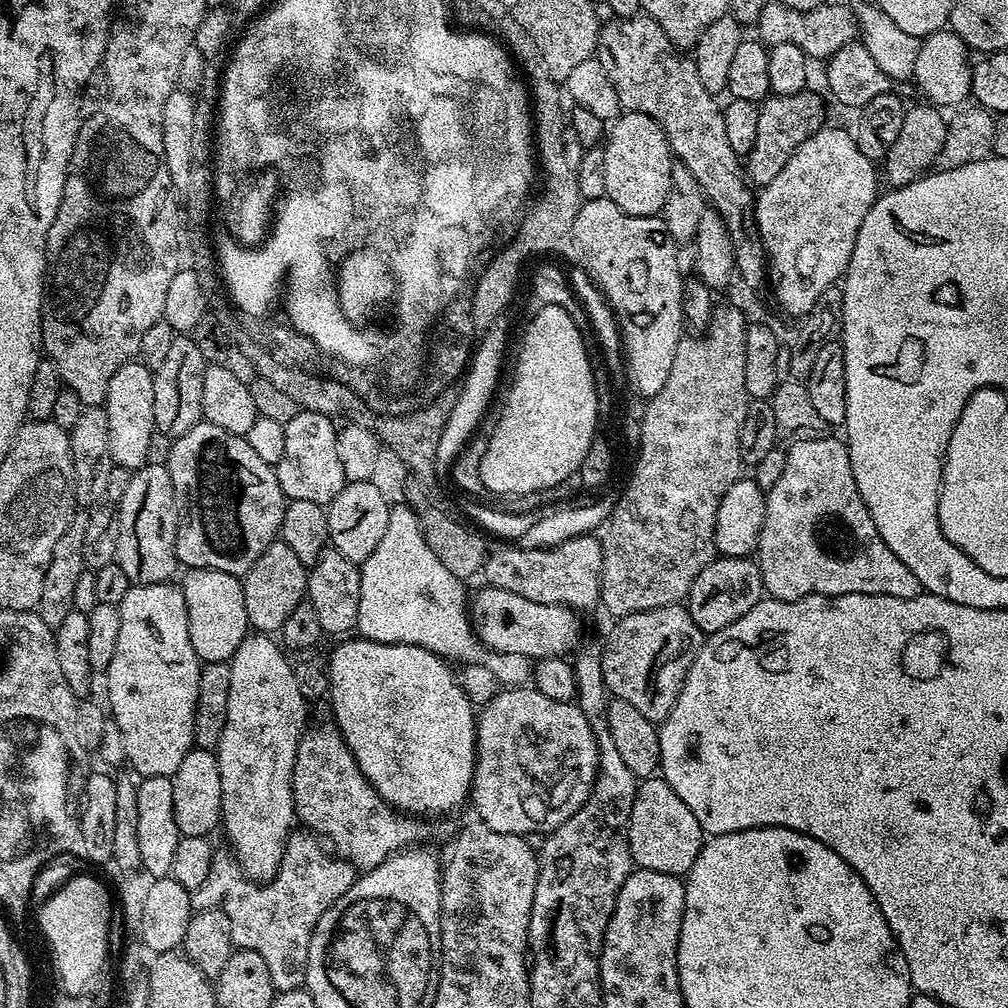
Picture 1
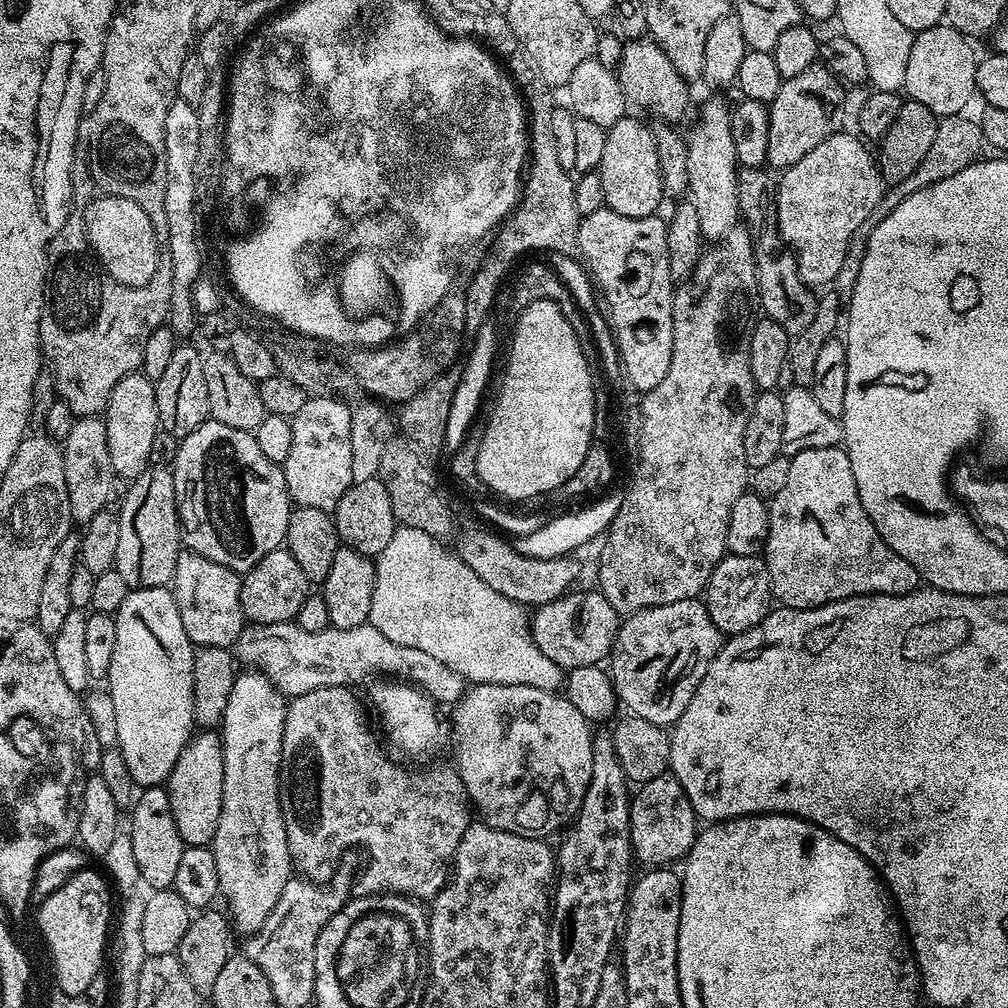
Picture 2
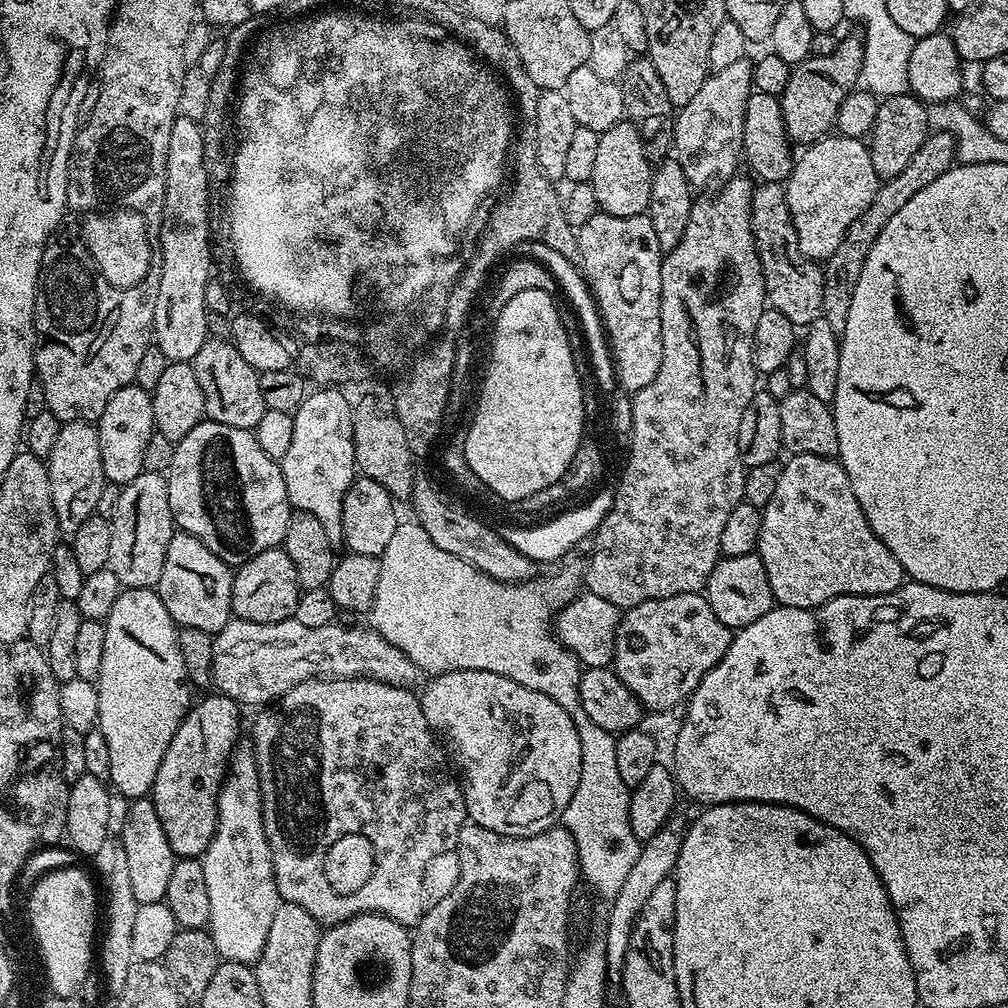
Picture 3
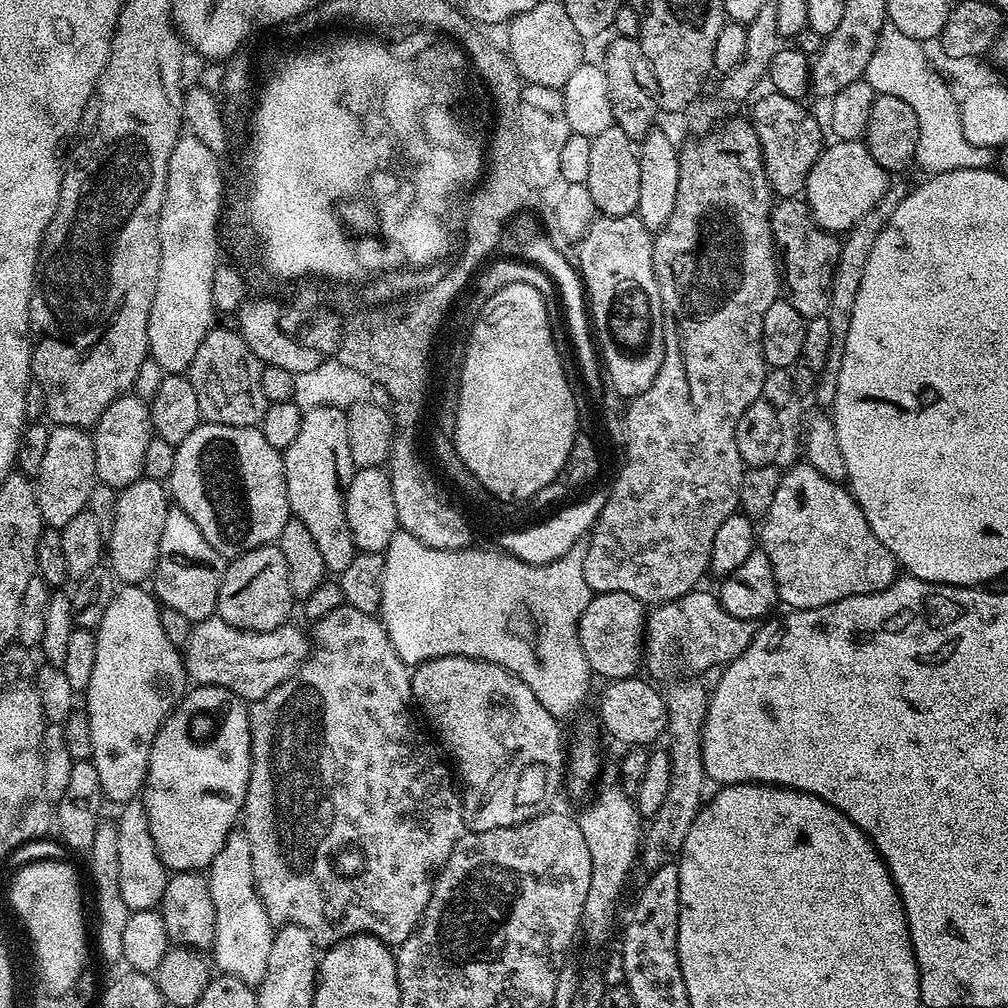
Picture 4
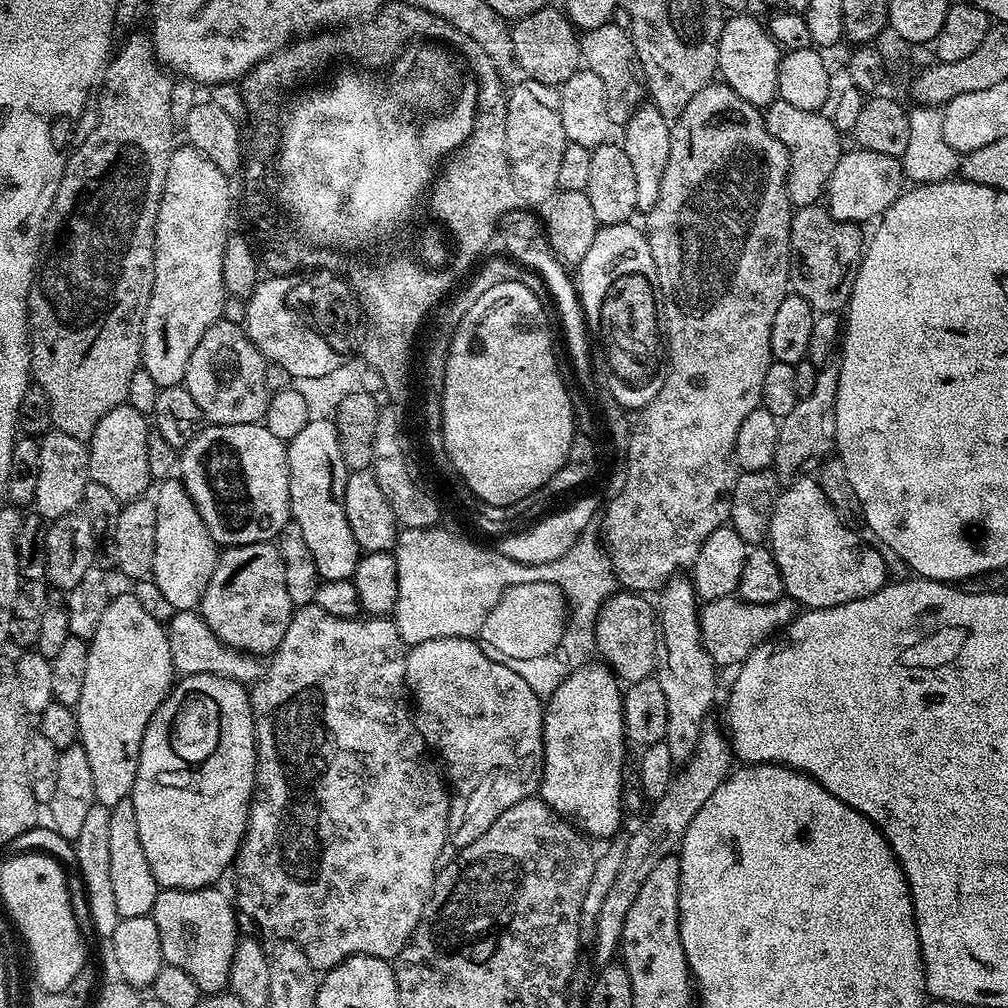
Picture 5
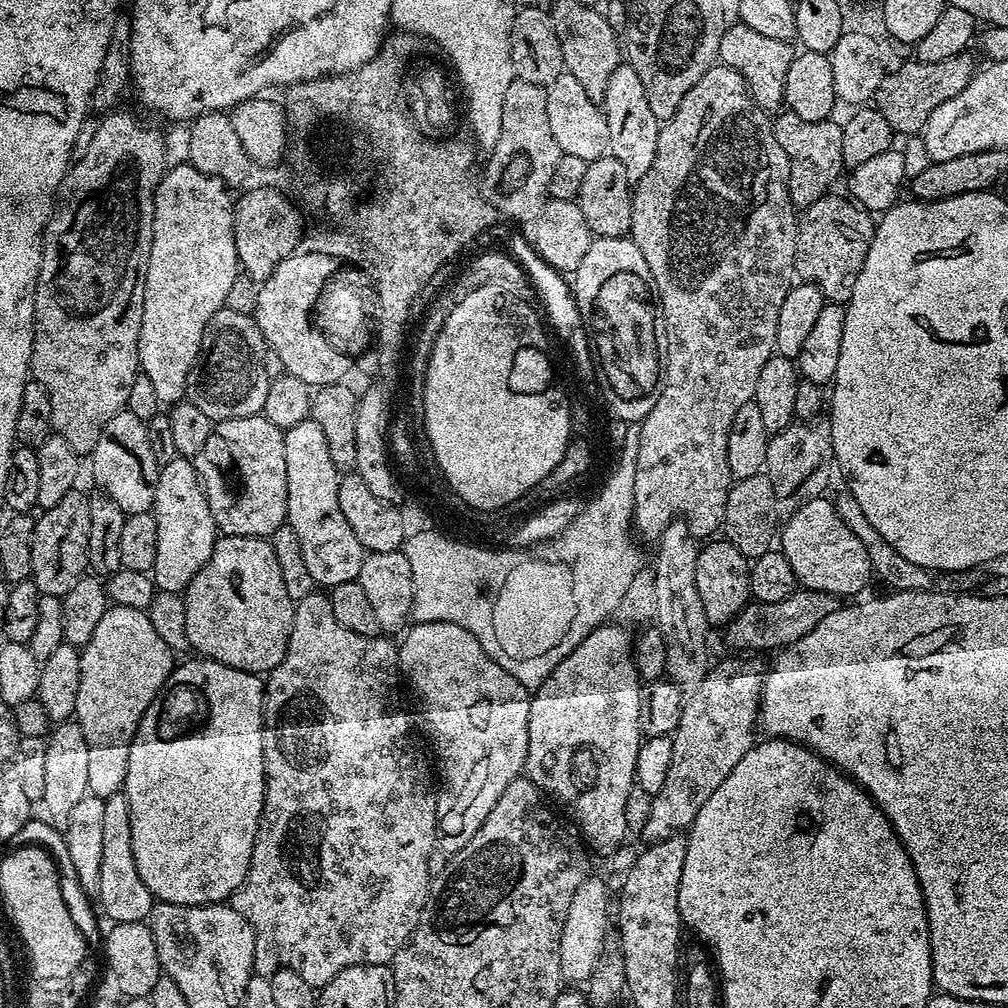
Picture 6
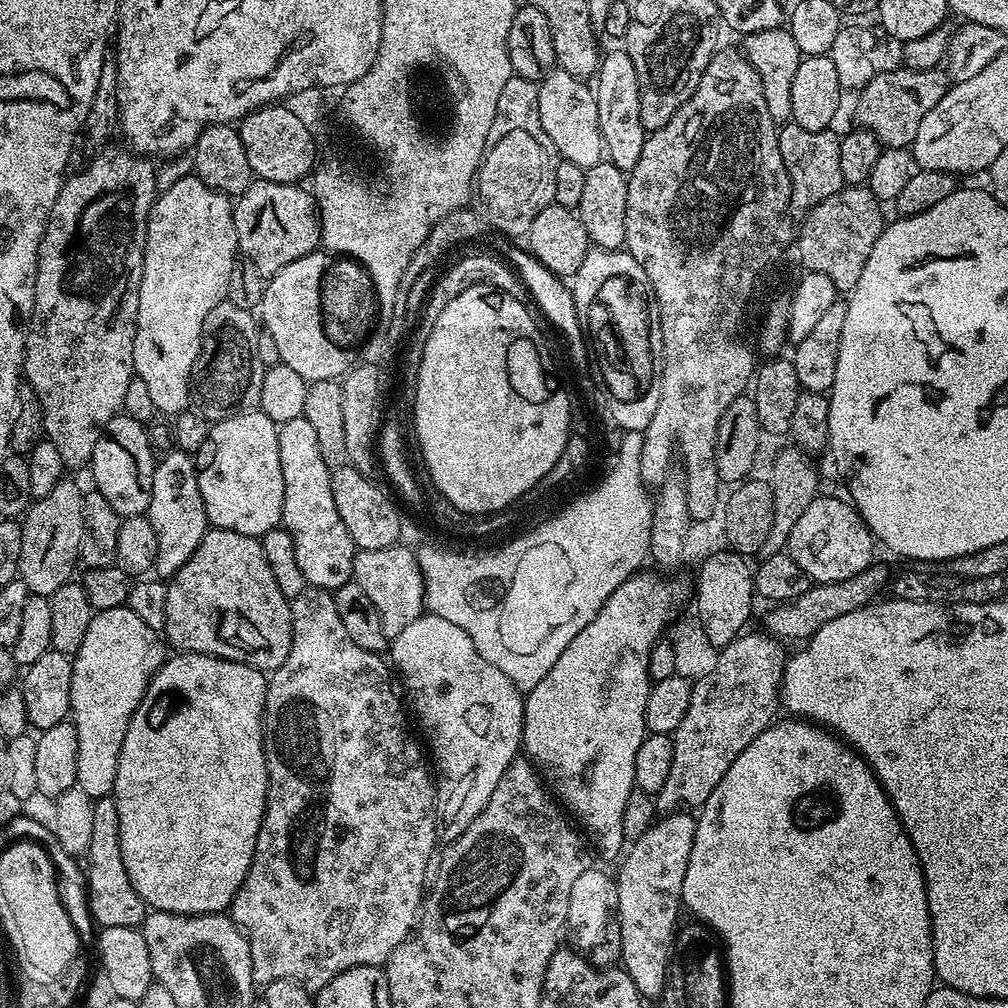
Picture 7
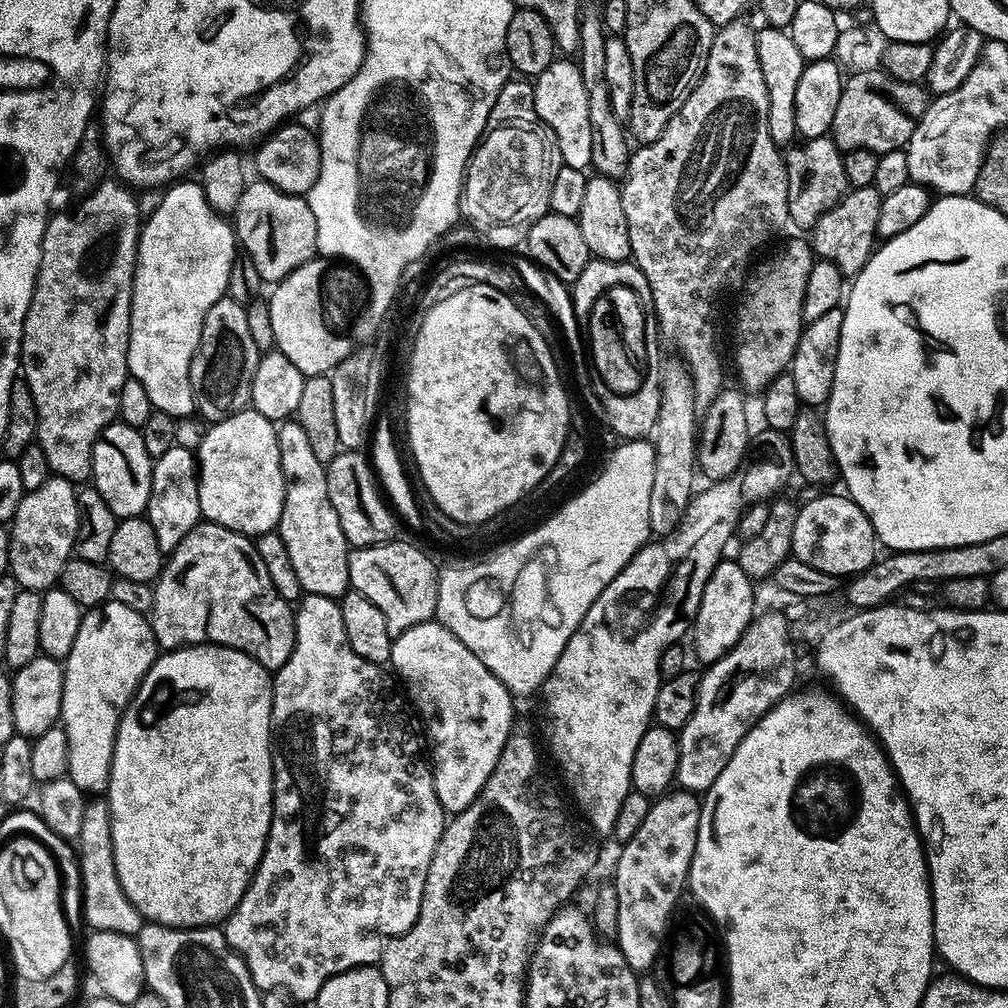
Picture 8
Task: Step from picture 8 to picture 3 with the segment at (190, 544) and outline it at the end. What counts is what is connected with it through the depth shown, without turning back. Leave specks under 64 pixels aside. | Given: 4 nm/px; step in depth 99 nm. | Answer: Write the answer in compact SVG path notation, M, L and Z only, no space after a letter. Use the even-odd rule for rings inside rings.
M283 547L262 550L254 558L235 569L232 577L232 614L235 619L277 624L295 617L302 589L296 580L294 562L284 553Z

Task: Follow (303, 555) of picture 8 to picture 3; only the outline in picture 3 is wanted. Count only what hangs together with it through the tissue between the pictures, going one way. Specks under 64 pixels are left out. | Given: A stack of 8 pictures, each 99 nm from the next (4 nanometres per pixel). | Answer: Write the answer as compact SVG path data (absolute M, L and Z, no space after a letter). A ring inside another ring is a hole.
M322 386L318 390L318 392L309 391L296 408L292 417L294 439L290 441L290 451L286 453L284 460L279 461L279 466L286 482L289 504L297 512L314 514L314 518L318 518L318 523L326 530L326 538L334 546L340 546L344 543L342 502L346 498L346 490L350 490L352 481L358 475L354 450L354 408L348 404L339 387Z

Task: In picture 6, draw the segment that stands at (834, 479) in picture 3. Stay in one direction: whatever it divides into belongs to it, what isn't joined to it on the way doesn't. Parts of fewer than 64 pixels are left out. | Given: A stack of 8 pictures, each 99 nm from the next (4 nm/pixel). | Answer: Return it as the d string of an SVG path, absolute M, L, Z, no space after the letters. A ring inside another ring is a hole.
M828 498L808 500L800 505L797 512L788 516L778 536L778 548L790 562L797 581L804 588L812 588L816 592L829 592L837 598L852 598L874 576L866 546L862 546L862 542L854 538L850 526L838 518L836 505Z

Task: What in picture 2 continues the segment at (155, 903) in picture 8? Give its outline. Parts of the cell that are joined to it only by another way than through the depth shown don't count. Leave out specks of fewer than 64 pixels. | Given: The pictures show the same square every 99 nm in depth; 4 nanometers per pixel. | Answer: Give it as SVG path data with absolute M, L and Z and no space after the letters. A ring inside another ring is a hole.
M197 731L182 750L174 770L168 775L166 787L170 810L174 814L174 826L178 826L178 834L184 839L185 845L211 845L218 830L218 818L222 814L223 749L221 737L215 731Z

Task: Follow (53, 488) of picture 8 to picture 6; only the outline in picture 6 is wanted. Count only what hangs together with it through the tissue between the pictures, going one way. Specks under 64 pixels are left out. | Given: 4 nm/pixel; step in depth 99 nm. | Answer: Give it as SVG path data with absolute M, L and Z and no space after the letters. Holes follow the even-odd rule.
M80 490L68 492L54 506L43 509L35 517L29 546L31 575L36 589L45 596L64 596L88 568L88 539L90 538L90 506L88 496Z

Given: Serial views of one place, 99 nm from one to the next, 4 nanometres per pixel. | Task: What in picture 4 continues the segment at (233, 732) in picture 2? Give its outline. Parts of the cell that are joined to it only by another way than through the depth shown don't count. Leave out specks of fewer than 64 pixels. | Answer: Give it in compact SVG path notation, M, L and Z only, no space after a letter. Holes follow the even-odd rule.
M233 830L228 840L218 850L207 869L208 889L214 902L216 936L210 949L211 959L225 976L242 978L242 982L258 986L266 978L266 965L270 959L270 946L274 925L262 906L262 898L256 893L254 866L250 858L250 842L242 830Z

